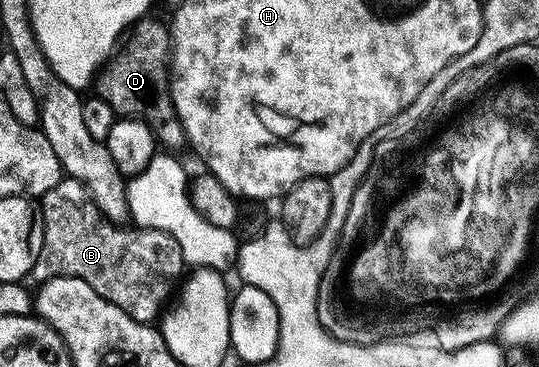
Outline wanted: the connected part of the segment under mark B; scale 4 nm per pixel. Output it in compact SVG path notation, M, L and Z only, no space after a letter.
M68 176L42 196L40 208L44 243L34 264L35 282L51 281L53 277L84 279L96 295L116 303L132 319L147 323L159 320L165 301L184 270L180 243L172 235L113 225L96 207L86 188Z

